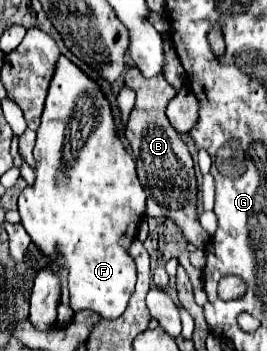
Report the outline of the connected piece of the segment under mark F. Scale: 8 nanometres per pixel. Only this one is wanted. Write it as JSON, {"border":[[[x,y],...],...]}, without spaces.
{"border":[[[64,55],[58,59],[56,73],[48,89],[34,159],[36,183],[26,187],[18,199],[18,211],[26,233],[32,243],[44,251],[48,261],[68,267],[70,307],[74,311],[88,309],[98,313],[102,319],[118,319],[124,313],[136,283],[136,265],[126,253],[126,247],[134,241],[136,229],[144,219],[146,193],[136,177],[134,159],[124,151],[118,137],[110,103],[100,87]]]}

